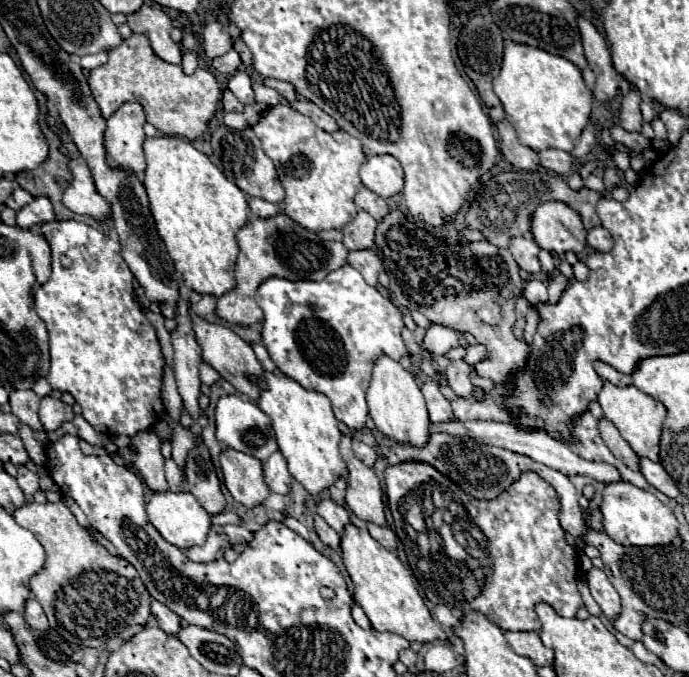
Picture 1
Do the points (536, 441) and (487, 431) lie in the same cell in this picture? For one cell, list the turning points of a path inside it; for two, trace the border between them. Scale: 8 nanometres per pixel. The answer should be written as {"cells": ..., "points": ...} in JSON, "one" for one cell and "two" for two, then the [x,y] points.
{"cells":"one","points":[[511,438]]}

